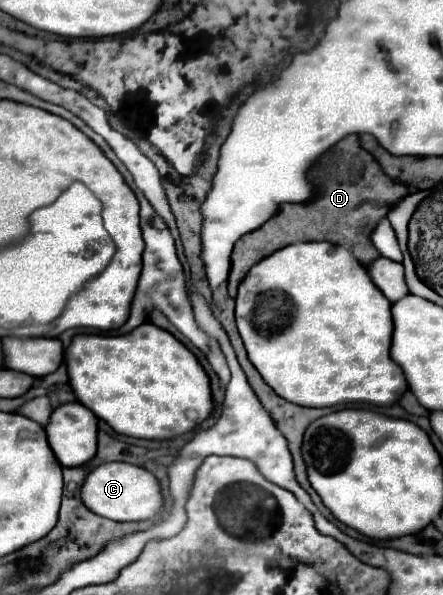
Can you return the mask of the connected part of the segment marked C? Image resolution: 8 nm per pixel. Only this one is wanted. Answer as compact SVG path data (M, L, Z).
M107 462L97 466L85 478L85 484L81 488L81 498L91 512L117 522L151 520L163 510L163 494L161 494L159 480L149 470L127 462Z

